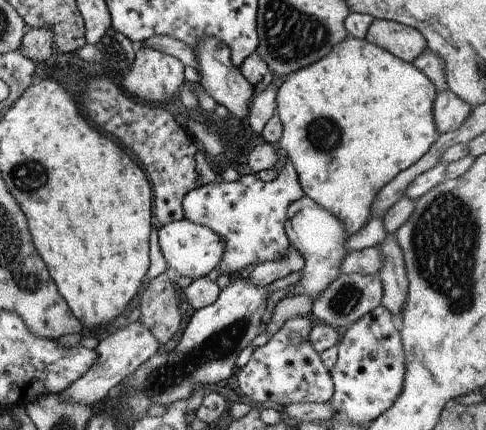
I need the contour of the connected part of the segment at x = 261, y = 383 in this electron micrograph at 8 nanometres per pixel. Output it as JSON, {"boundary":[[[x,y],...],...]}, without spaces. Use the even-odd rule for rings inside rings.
{"boundary":[[[298,315],[285,320],[282,326],[262,346],[256,347],[244,366],[239,368],[236,374],[236,386],[244,394],[249,402],[274,402],[286,406],[286,404],[300,403],[324,403],[332,396],[333,384],[330,378],[329,369],[322,364],[319,354],[310,346],[307,340],[309,330],[312,330],[311,315]],[[294,334],[300,334],[298,340],[292,340]]]}

